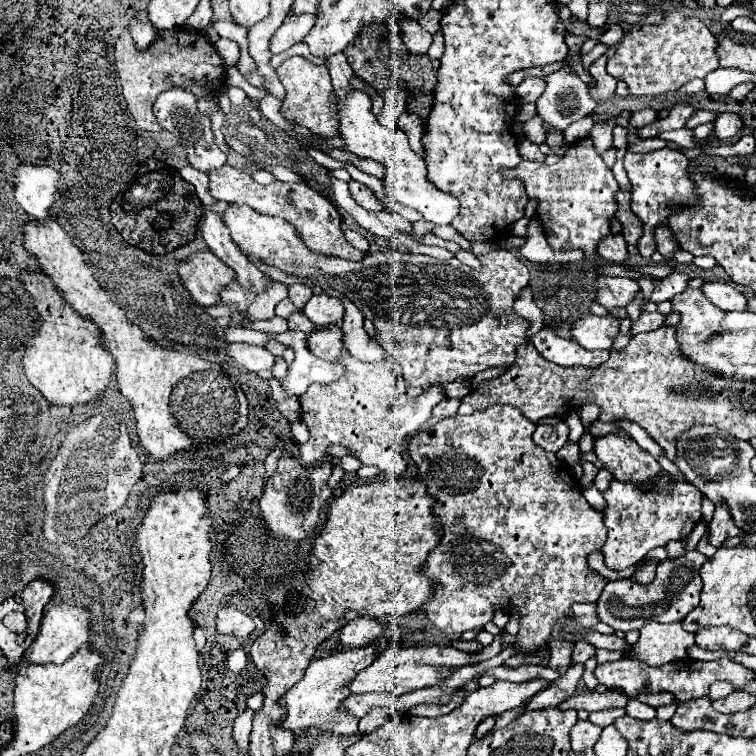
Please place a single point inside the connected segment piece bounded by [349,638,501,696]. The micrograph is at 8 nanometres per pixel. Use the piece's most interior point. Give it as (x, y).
(398, 670)

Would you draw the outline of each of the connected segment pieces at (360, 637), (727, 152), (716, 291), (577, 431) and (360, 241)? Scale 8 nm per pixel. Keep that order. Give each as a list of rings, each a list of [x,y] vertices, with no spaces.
[[[357,616],[351,620],[343,630],[341,630],[341,644],[347,648],[357,648],[357,646],[367,646],[379,636],[385,634],[385,624],[379,622],[377,618],[369,616]]]
[[[747,134],[747,136],[741,136],[733,144],[711,146],[709,148],[709,154],[715,154],[715,156],[737,156],[737,158],[741,158],[741,156],[753,154],[753,148],[755,148],[755,138],[751,134]]]
[[[705,280],[701,292],[709,302],[713,302],[721,310],[747,310],[747,298],[737,292],[733,286],[717,280]]]
[[[571,412],[568,416],[564,418],[564,421],[567,423],[570,429],[568,442],[578,442],[585,431],[580,417],[573,416],[573,412]]]
[[[345,230],[345,238],[347,238],[347,242],[349,242],[351,246],[355,246],[357,250],[361,250],[363,254],[369,252],[369,242],[367,242],[359,232],[355,232],[355,230]]]

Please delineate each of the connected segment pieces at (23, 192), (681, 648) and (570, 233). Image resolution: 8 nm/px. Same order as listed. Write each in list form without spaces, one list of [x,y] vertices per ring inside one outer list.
[[[21,164],[15,170],[15,200],[33,218],[45,220],[59,196],[59,172],[51,166]]]
[[[679,622],[675,624],[647,624],[641,628],[637,644],[629,646],[625,658],[641,660],[649,666],[663,666],[687,658],[687,650],[695,646],[693,634],[685,632]]]
[[[591,136],[573,142],[555,166],[523,158],[515,168],[503,168],[501,176],[505,176],[505,180],[517,178],[525,184],[529,198],[537,202],[535,216],[553,252],[579,248],[585,254],[585,262],[597,260],[597,246],[609,236],[611,218],[615,218],[617,212],[615,194],[619,192],[619,184],[613,170],[605,166]]]

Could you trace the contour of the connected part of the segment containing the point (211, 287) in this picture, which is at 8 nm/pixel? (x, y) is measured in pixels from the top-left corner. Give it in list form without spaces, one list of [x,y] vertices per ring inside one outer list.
[[[213,252],[191,254],[181,262],[179,274],[197,304],[205,308],[221,304],[221,290],[237,280],[235,270],[219,260]]]

